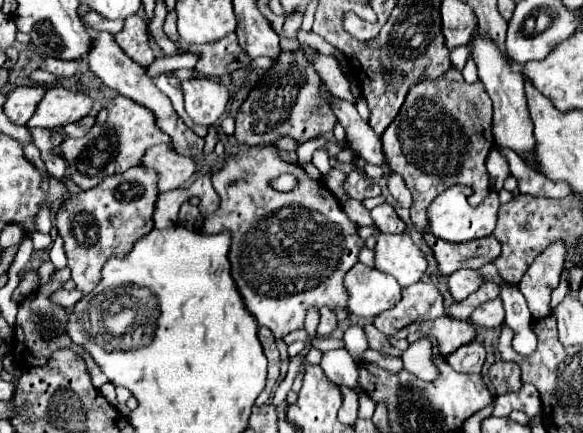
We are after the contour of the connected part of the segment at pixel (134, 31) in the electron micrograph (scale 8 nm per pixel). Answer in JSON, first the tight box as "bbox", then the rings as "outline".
{"bbox":[114,17,154,67],"outline":[[[126,17],[124,29],[120,33],[114,33],[114,41],[130,59],[142,67],[148,67],[154,61],[154,53],[146,43],[146,21],[142,17]]]}

